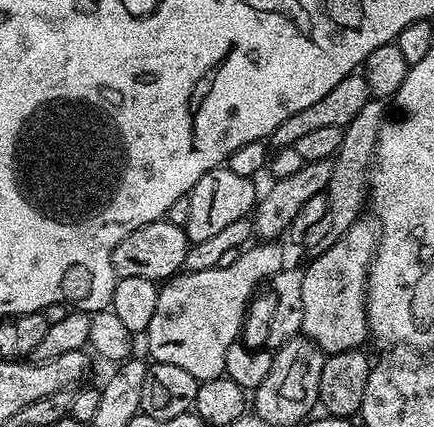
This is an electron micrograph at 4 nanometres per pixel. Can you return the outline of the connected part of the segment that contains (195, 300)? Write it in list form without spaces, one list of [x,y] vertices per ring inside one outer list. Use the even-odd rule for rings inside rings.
[[[264,240],[256,244],[260,246],[249,245],[247,248],[241,249],[238,260],[230,268],[215,266],[202,272],[190,270],[167,279],[160,286],[158,308],[154,308],[154,316],[150,319],[146,331],[148,350],[152,353],[151,361],[175,364],[178,368],[190,372],[190,376],[194,376],[199,383],[225,377],[226,352],[229,350],[230,344],[234,344],[241,337],[240,329],[244,326],[244,313],[248,310],[248,301],[251,300],[256,285],[263,278],[271,279],[285,269],[284,250],[279,246],[280,244],[276,240]]]

